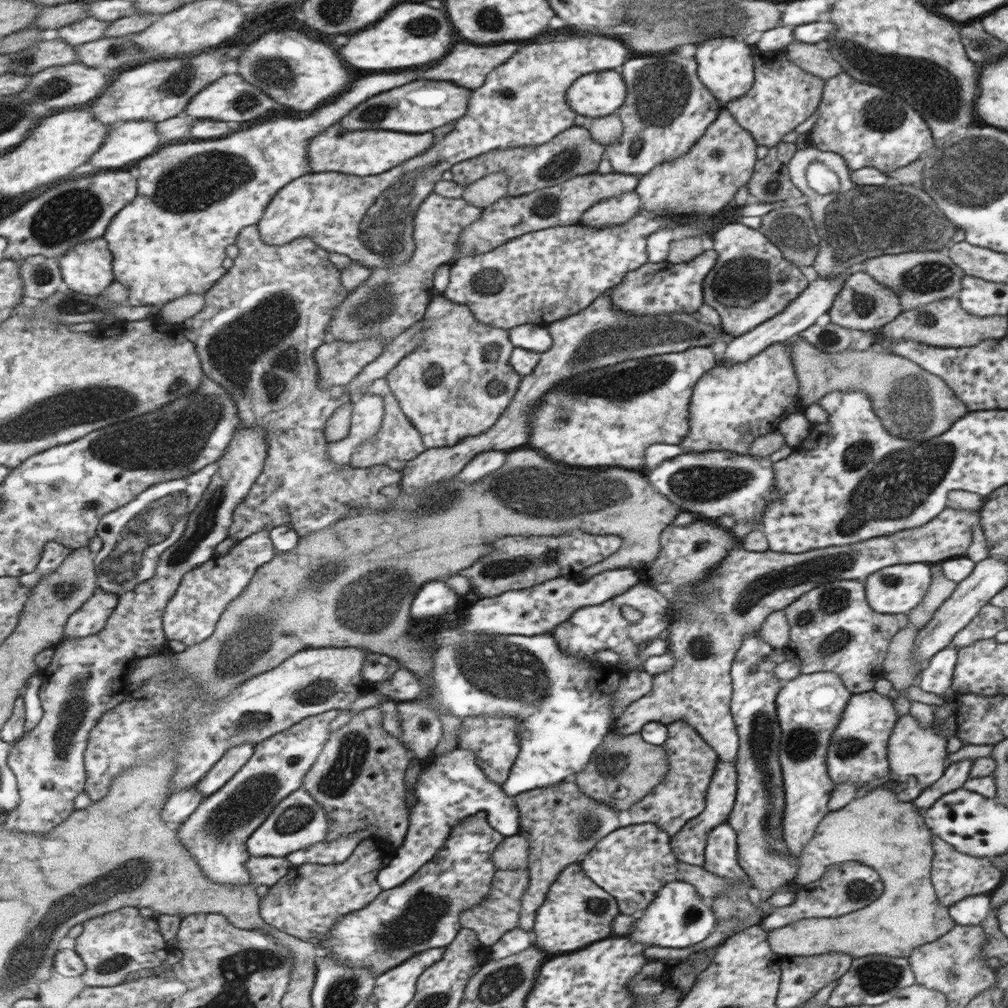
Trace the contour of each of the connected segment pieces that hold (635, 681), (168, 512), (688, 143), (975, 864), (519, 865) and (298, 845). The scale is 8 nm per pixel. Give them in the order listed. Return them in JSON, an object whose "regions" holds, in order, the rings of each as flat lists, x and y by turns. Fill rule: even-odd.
{"regions":[[[631,670,626,680,618,683,618,689,613,692,612,707,616,720,632,702,651,692,656,676,642,670]],[[218,462,188,478,152,486,135,501,103,519,99,527,99,537,104,545,96,559,100,573,100,587,103,590,123,597,156,576,163,554,182,540,192,514,199,509,212,482,215,481,217,474,220,474,220,469,222,467]],[[681,54,631,58,623,65,621,74,627,79,627,98,626,104,616,114,623,122,623,131,612,144,606,146,614,173,631,174,640,178,650,173,656,165,686,156,692,145,696,144,724,109,720,100,699,78,698,62,692,58,682,57]],[[933,836,935,856,931,868,935,894,945,907,967,896,991,894,1003,880,1004,874,993,863,993,857,972,856,956,850,951,844,944,842,939,836]],[[521,834,504,837,493,855,497,870,528,869,529,840]],[[306,788,297,790,285,798,268,817,268,820,252,835,248,846,252,856,290,857,292,853,318,845,331,834,330,814,326,807]]]}

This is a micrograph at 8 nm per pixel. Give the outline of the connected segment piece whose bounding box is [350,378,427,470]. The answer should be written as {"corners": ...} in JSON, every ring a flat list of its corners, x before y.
{"corners":[[385,378,375,380,370,386,364,388,364,392,374,393,384,398,384,406,387,407,384,413,384,430,380,430,380,438,366,440,360,449,352,454,350,465,352,469,372,468,372,466,385,465,389,460,412,461,427,450,427,444,423,442,421,434,414,428,408,417,402,412,396,397,392,394,388,381]]}

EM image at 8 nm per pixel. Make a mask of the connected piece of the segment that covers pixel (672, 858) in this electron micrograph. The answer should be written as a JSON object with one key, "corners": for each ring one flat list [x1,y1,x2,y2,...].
{"corners":[[652,823,616,829,599,841,579,862,598,886,618,900,619,912,622,915,646,909,664,886,681,880,681,875,677,872,678,858,672,849,671,836]]}

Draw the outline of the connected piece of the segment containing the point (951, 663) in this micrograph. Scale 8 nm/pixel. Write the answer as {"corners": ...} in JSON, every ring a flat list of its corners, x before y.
{"corners":[[950,645,936,652,918,676,919,687,926,692,945,696,949,693,956,663,956,647]]}

